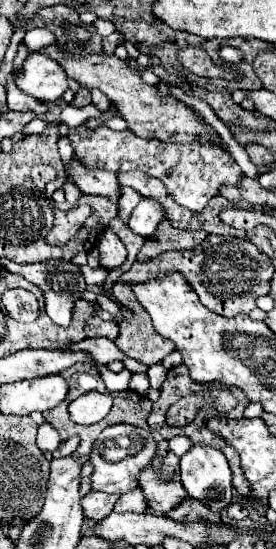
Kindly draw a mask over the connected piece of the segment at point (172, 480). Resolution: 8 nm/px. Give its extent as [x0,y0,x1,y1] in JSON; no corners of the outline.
[139,441,189,513]

